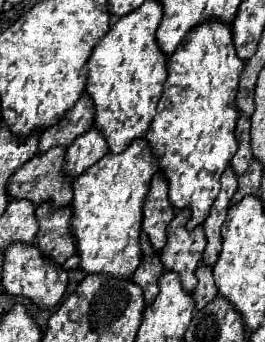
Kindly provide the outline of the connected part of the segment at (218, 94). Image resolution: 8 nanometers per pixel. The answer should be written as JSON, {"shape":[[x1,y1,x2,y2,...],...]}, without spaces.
{"shape":[[208,20,196,26,188,34,184,44,168,58,168,78,164,82,164,92,158,102,158,114,150,124,146,140,150,142,152,152,158,156,158,164,170,184,170,202,174,204,174,208,192,210,192,220,188,222,190,230,202,224,208,216,208,210,220,190,220,176,238,150,234,130,238,120,236,94,242,68,244,60,238,58,232,44,232,28,222,20]]}

